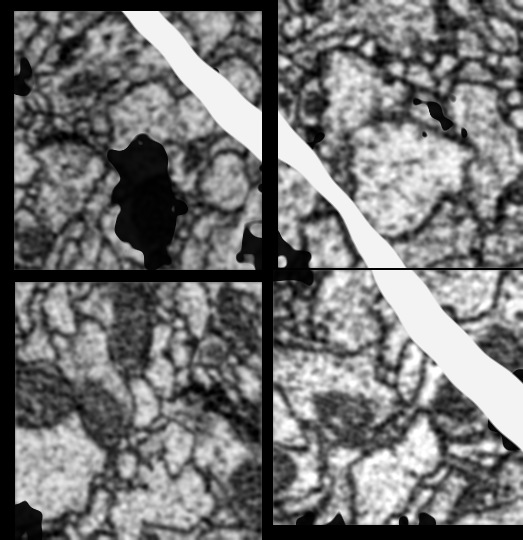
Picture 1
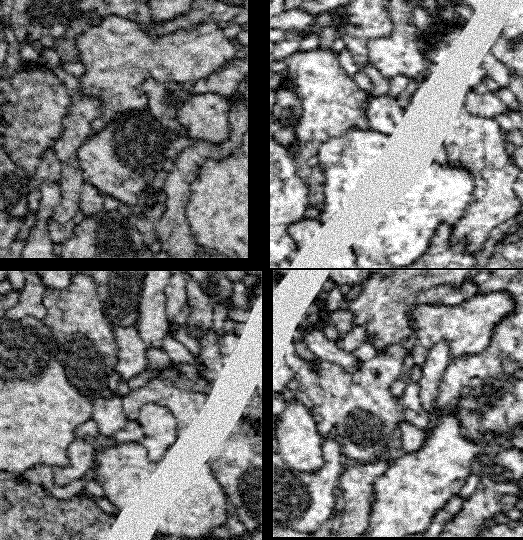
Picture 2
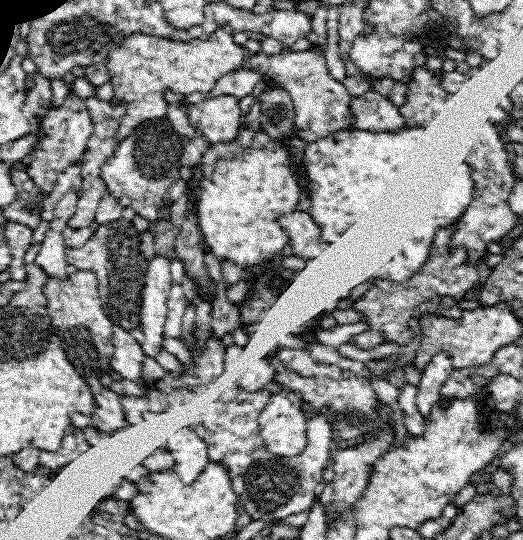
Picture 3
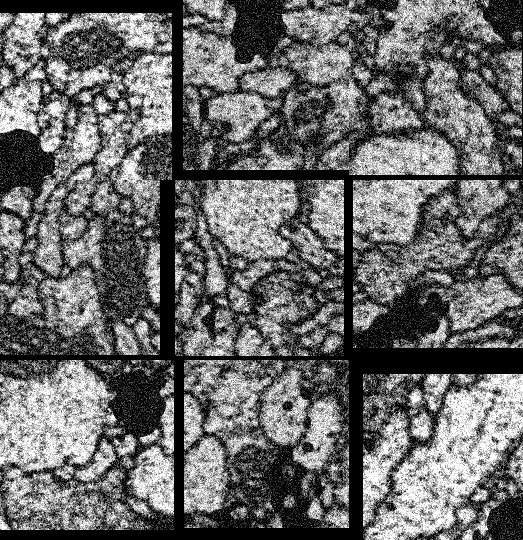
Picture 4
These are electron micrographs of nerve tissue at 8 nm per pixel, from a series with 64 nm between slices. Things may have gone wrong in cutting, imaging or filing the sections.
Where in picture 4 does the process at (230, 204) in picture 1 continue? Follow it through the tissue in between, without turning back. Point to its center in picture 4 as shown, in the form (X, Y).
(237, 117)

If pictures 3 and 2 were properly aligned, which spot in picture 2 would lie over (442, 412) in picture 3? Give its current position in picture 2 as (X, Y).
(446, 397)

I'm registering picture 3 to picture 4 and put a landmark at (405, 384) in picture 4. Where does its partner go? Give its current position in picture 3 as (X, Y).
(401, 381)

